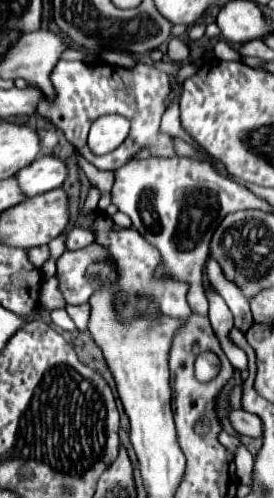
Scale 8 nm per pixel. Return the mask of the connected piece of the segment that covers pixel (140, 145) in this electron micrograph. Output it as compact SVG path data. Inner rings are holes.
M58 61L54 67L50 81L54 85L54 99L42 97L38 103L38 113L50 119L58 129L64 131L66 139L80 151L80 155L92 163L100 171L114 171L126 165L132 157L138 155L140 149L148 149L152 157L178 157L174 139L168 133L160 131L160 119L166 111L166 97L170 95L170 77L166 71L138 63L134 69L116 67L104 61L98 63L72 63L72 61ZM102 115L122 115L130 121L130 133L122 143L122 151L112 151L108 155L96 157L86 143L90 125Z

